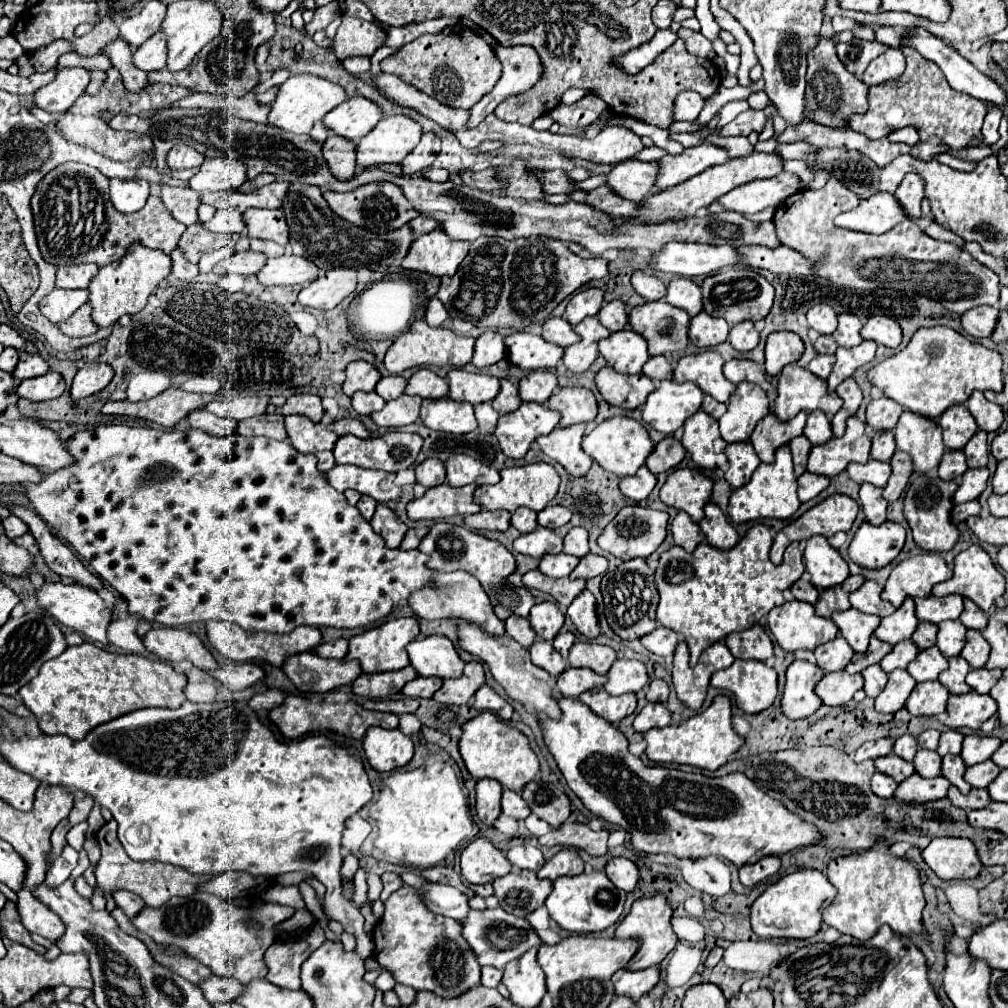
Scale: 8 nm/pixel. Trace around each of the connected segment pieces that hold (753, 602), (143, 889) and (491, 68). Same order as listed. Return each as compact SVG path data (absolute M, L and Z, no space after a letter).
M755 525L729 551L701 543L695 553L685 553L681 547L671 547L661 555L655 573L655 585L661 595L657 621L685 637L691 653L691 667L711 643L723 641L733 631L745 631L757 625L773 607L785 603L781 591L789 589L805 571L803 545L791 543L781 565L773 565L769 561L769 549L769 529L765 525Z
M113 819L97 831L97 843L101 847L101 859L95 869L99 891L93 891L93 897L91 897L95 910L105 909L105 893L113 893L119 889L127 889L127 891L139 895L147 907L161 907L163 903L167 903L167 899L171 899L175 895L179 895L179 897L193 895L197 891L197 887L201 885L201 881L209 881L213 877L213 875L191 875L189 871L185 871L181 867L159 863L159 861L137 863L137 861L129 859L129 855L125 853L123 845L117 839L117 823Z
M455 25L437 35L423 35L413 43L403 45L395 55L381 61L381 71L397 75L443 105L469 109L493 89L501 75L501 63L481 37L477 37L471 29Z

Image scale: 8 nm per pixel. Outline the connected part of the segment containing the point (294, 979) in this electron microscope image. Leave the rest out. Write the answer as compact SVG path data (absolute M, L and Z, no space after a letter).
M299 937L273 943L265 953L265 963L269 967L267 981L285 989L301 989L301 964L310 955L307 943Z

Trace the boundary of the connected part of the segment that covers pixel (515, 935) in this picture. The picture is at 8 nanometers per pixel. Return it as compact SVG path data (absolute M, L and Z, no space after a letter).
M501 907L497 909L483 909L483 911L469 911L467 919L461 921L461 935L467 939L467 943L471 945L477 961L481 967L491 965L497 969L503 969L505 963L519 959L519 955L523 955L525 951L529 951L531 947L539 947L541 939L537 937L537 933L529 927L529 923L521 917L515 917L507 911L503 911Z

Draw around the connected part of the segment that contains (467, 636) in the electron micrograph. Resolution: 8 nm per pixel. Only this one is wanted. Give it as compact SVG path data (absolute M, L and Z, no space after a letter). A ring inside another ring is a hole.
M463 619L457 621L457 637L459 637L459 645L461 645L463 651L471 653L473 657L479 657L481 661L485 661L489 665L495 681L507 691L507 695L513 701L519 701L527 709L531 709L535 713L541 713L545 717L551 717L551 719L561 717L561 709L559 709L555 697L551 695L553 691L547 683L549 673L535 667L531 657L529 657L529 651L525 647L521 647L513 637L509 637L507 633L501 635L501 637L489 635L477 623L467 623Z

